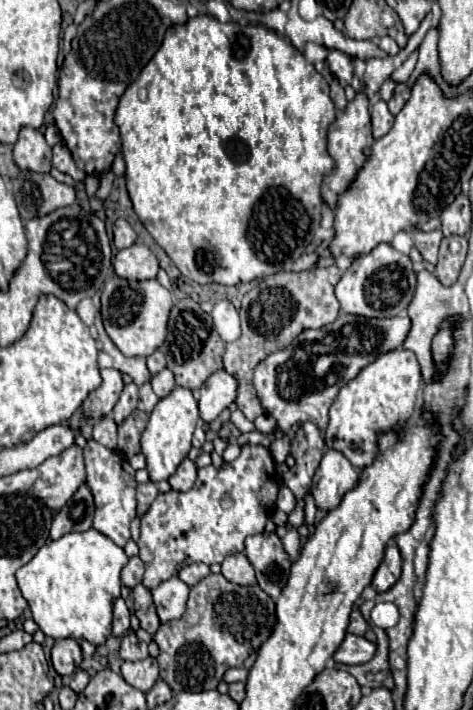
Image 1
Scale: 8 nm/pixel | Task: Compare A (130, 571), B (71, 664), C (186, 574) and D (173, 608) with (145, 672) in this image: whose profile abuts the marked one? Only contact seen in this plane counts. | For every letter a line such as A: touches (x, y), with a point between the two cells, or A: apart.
A: apart
B: apart
C: apart
D: apart

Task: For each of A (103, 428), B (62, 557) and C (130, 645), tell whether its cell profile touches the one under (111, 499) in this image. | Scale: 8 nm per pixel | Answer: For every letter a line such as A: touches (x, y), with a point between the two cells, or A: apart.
A: touches (101, 443)
B: touches (108, 537)
C: apart

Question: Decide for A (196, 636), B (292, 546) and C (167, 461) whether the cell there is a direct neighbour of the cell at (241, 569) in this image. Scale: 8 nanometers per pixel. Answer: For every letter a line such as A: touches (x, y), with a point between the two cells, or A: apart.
A: touches (236, 583)
B: apart
C: apart

